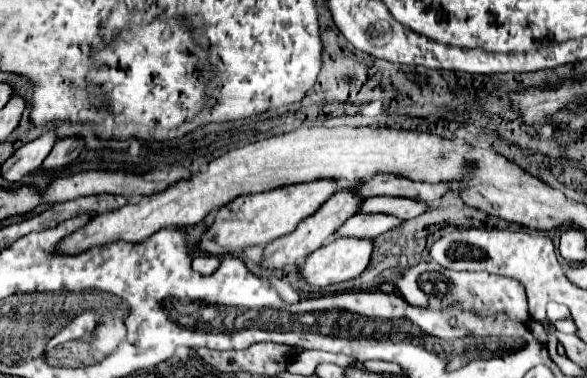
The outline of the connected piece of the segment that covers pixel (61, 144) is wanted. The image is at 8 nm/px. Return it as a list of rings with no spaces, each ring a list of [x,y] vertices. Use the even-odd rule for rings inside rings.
[[[62,139],[54,145],[54,149],[50,151],[50,155],[44,159],[42,169],[58,169],[68,165],[70,161],[74,161],[80,151],[82,151],[84,143],[80,139]]]

